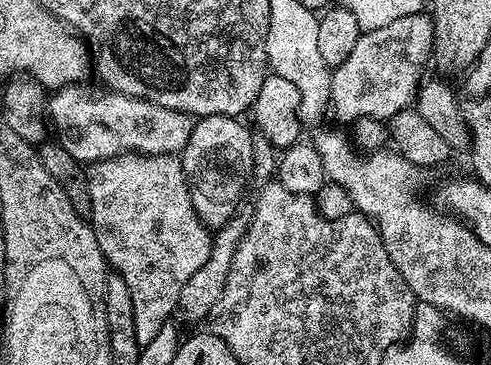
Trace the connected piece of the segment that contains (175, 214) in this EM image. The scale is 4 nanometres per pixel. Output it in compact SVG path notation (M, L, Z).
M124 154L113 159L118 169L118 266L116 272L132 292L132 316L139 347L148 344L160 333L178 308L180 288L188 284L197 270L208 260L211 231L192 208L181 157L173 154Z

